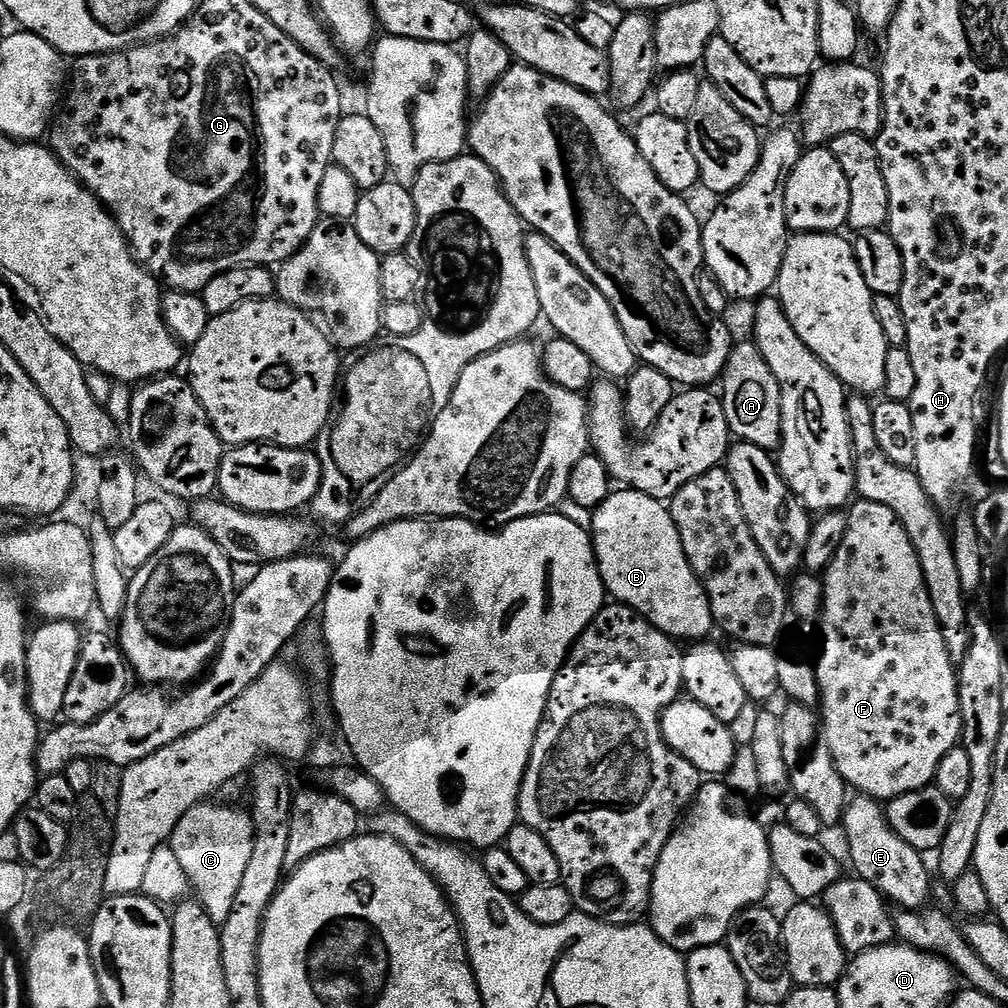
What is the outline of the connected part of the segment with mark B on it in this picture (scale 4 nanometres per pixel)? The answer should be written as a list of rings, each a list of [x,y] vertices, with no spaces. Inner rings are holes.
[[[631,490],[613,491],[612,495],[606,497],[606,499],[594,509],[592,513],[592,528],[590,535],[592,537],[592,549],[596,552],[596,565],[600,567],[600,577],[604,580],[605,589],[607,589],[611,595],[613,592],[613,594],[616,595],[613,597],[615,597],[619,603],[627,604],[628,607],[635,610],[635,612],[646,617],[646,619],[658,630],[662,630],[666,635],[673,637],[680,642],[685,642],[684,640],[688,640],[687,642],[700,642],[707,637],[704,635],[706,635],[708,631],[713,631],[714,621],[708,596],[704,593],[704,587],[700,585],[700,579],[696,577],[694,570],[690,566],[690,562],[686,558],[686,550],[680,541],[678,526],[674,526],[672,513],[663,503],[661,503],[661,501],[650,498],[641,492],[634,492]]]

